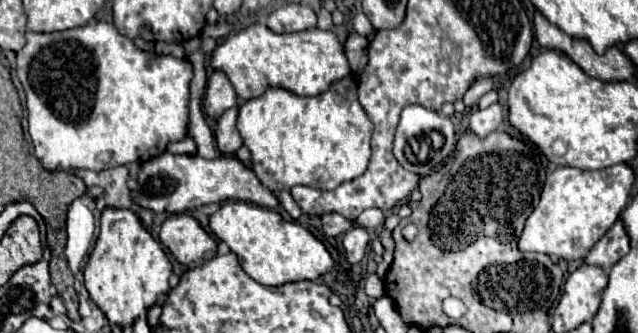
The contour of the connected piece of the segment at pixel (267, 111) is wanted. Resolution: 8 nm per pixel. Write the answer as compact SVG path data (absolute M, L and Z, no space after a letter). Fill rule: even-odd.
M350 76L342 78L338 82L332 82L330 88L318 96L298 96L284 88L268 88L262 96L250 98L238 108L236 126L238 126L238 132L240 132L246 148L252 154L250 162L252 162L254 174L266 188L270 188L276 194L276 198L286 208L286 212L292 216L292 220L298 220L302 216L302 210L290 198L292 186L304 184L304 186L312 186L312 188L334 190L342 182L354 180L360 174L364 174L368 160L370 160L372 122L358 102L356 82Z

